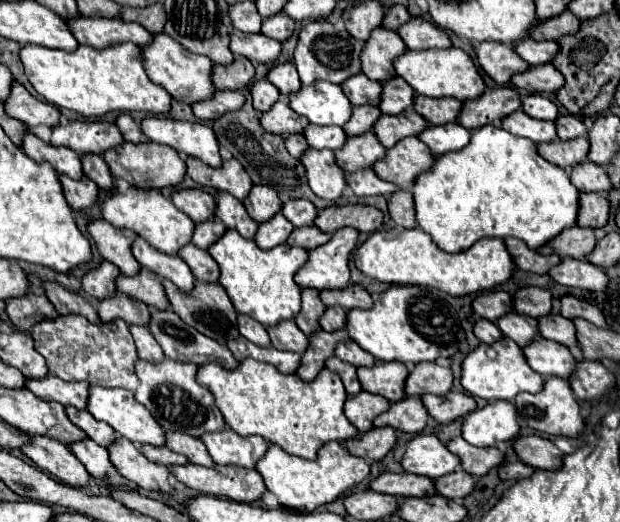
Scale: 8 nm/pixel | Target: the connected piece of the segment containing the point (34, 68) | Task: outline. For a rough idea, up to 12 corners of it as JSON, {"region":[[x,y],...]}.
{"region":[[131,41],[23,45],[33,89],[87,119],[169,111]]}

